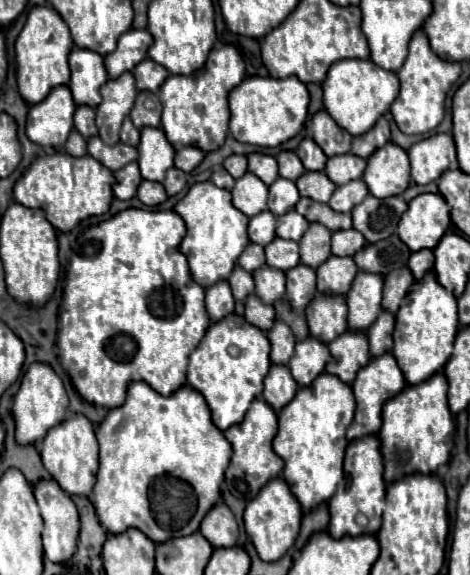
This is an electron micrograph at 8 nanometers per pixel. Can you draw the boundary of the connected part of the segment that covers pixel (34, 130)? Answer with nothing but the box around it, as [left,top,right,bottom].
[27,87,75,147]

